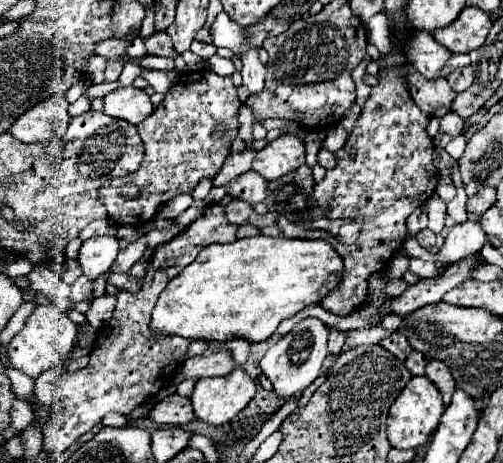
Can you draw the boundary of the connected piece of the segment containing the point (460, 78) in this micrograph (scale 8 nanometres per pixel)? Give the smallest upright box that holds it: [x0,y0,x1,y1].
[447,66,475,92]

